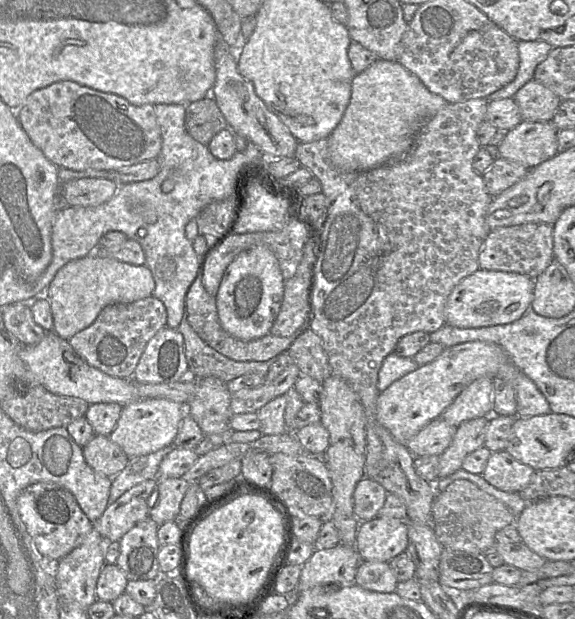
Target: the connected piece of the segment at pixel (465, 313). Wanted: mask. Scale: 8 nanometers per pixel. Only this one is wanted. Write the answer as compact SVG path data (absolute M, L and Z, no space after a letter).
M479 268L464 278L450 293L445 310L446 325L459 328L479 328L512 323L531 308L535 279L526 275Z

